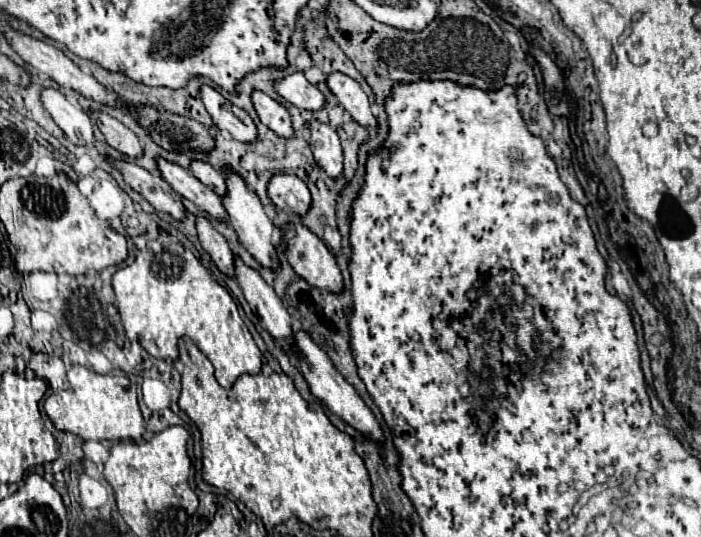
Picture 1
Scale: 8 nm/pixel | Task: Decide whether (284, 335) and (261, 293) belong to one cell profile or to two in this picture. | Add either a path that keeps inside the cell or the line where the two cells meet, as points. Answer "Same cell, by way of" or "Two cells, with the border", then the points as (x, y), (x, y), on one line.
Same cell, by way of (281, 317)

